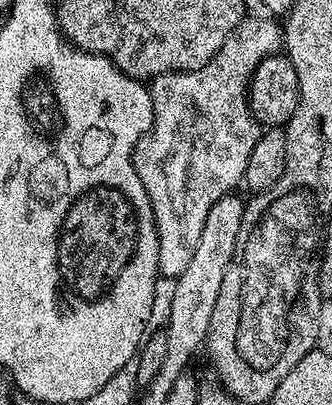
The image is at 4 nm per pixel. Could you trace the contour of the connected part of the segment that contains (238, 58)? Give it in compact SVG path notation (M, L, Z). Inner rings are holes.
M245 17L236 26L234 33L226 37L222 49L193 71L173 71L171 75L157 75L151 80L152 128L141 137L132 154L134 169L146 185L146 197L154 209L154 221L158 229L158 269L166 279L177 279L194 258L194 249L202 238L202 225L210 209L236 186L244 182L246 161L258 142L262 127L256 122L248 108L248 82L252 80L254 69L266 57L277 54L282 47L282 27L272 17Z

